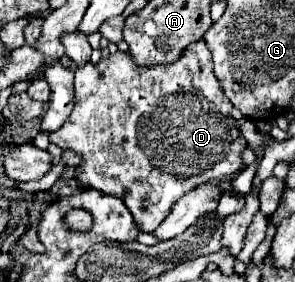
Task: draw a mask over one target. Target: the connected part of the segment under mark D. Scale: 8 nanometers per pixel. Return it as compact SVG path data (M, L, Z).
M203 40L193 42L187 46L187 50L179 56L177 62L167 64L167 66L153 66L153 68L141 68L137 64L131 62L129 52L115 52L109 54L107 58L101 58L99 64L91 64L87 62L83 68L75 70L75 86L77 86L77 94L75 94L75 106L73 112L69 114L69 118L65 120L65 124L53 132L49 136L51 144L57 144L61 150L75 150L77 154L81 154L85 158L85 162L79 166L79 174L77 178L83 182L83 186L107 186L109 194L115 194L119 198L123 198L123 202L129 202L129 212L133 216L133 220L137 220L137 228L141 228L141 232L153 232L163 218L167 216L167 212L173 208L173 204L179 200L179 196L187 194L189 190L197 188L199 184L207 184L207 182L219 182L225 178L233 178L237 176L237 172L241 170L241 148L247 144L241 136L241 132L235 128L235 120L229 116L229 110L233 108L233 104L229 104L227 96L223 94L223 88L219 84L219 80L213 74L213 62L211 62L211 54L207 50L207 44Z

